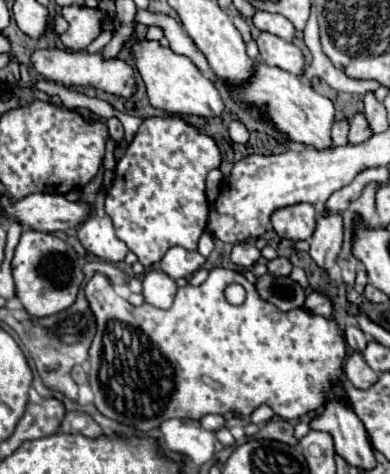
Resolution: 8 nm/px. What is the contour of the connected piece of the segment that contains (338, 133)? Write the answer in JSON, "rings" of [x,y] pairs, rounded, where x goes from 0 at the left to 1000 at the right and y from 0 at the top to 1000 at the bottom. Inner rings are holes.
{"rings":[[[887,249],[856,257],[856,266],[851,266],[851,295],[856,295],[862,308],[882,308],[892,300],[892,274],[897,274],[897,257]]]}

